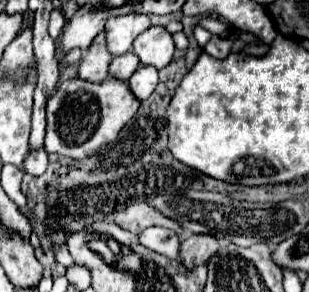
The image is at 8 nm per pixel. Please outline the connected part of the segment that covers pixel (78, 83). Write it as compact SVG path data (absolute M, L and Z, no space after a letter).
M107 77L101 83L91 83L85 79L63 81L55 95L47 101L47 135L45 151L65 155L71 159L83 159L91 153L97 153L103 145L109 145L117 139L125 123L137 113L141 101L133 97L125 81Z

